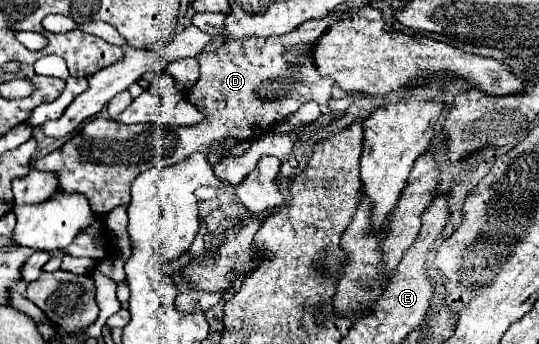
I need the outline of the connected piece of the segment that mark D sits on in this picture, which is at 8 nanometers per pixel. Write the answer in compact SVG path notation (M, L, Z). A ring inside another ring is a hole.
M332 16L308 20L284 36L228 40L214 52L202 52L198 56L200 78L188 92L188 100L206 114L206 120L196 126L158 126L150 122L126 126L114 120L94 118L86 122L86 130L72 136L60 150L36 160L36 170L58 174L60 190L88 196L96 220L88 232L76 236L76 240L68 248L60 250L58 256L84 256L96 262L104 262L112 256L108 250L108 230L104 218L116 206L128 206L130 184L140 172L154 166L178 164L194 152L208 154L208 160L214 166L218 156L210 150L210 146L216 140L256 140L310 100L318 102L322 112L326 112L326 102L332 96L332 80L322 78L316 72L310 50L332 22L336 22Z

